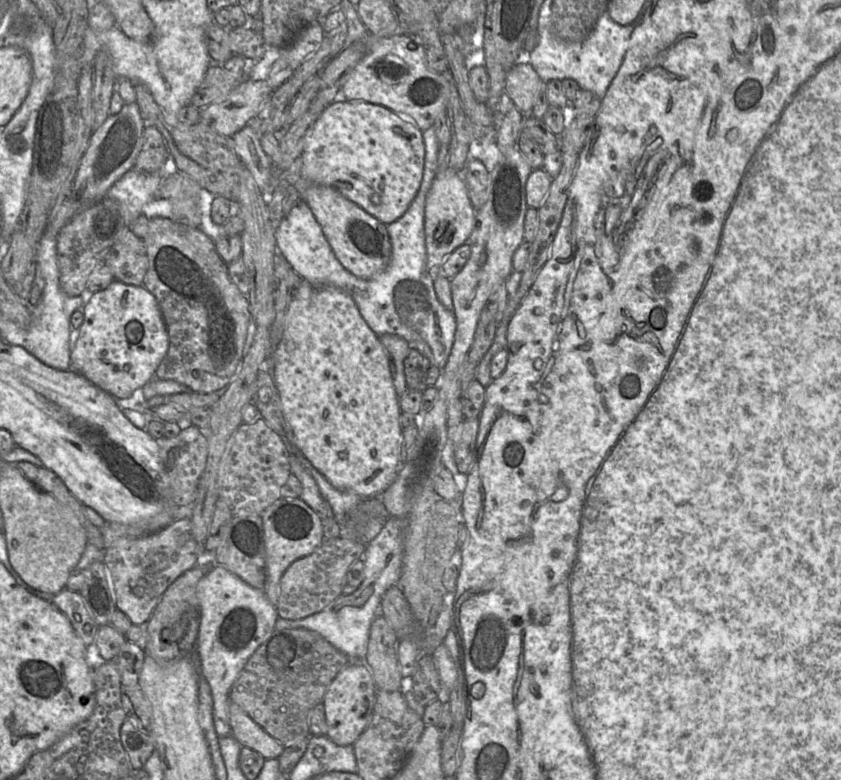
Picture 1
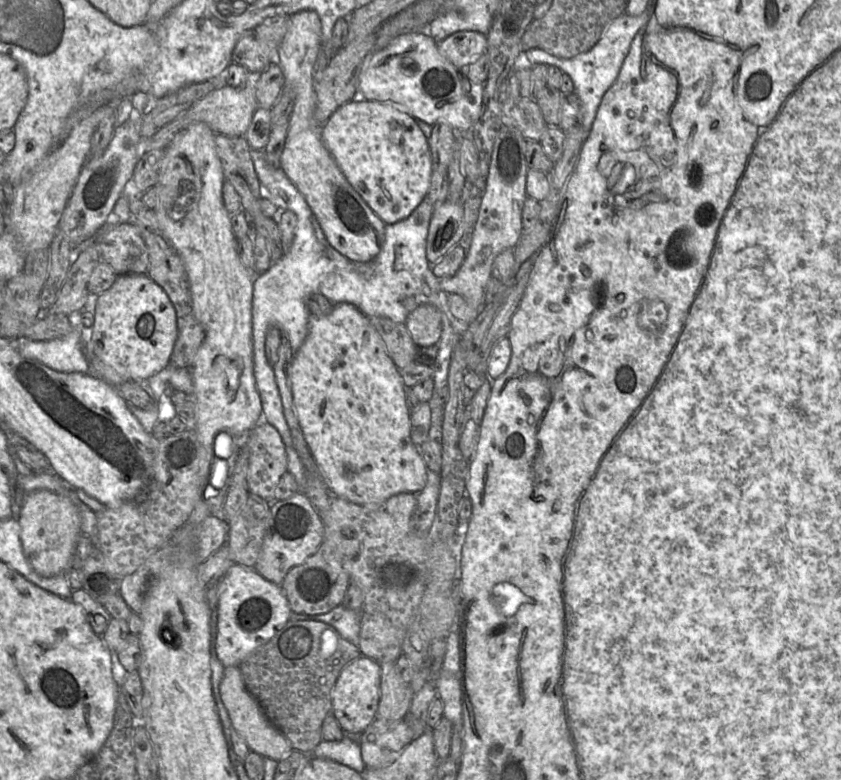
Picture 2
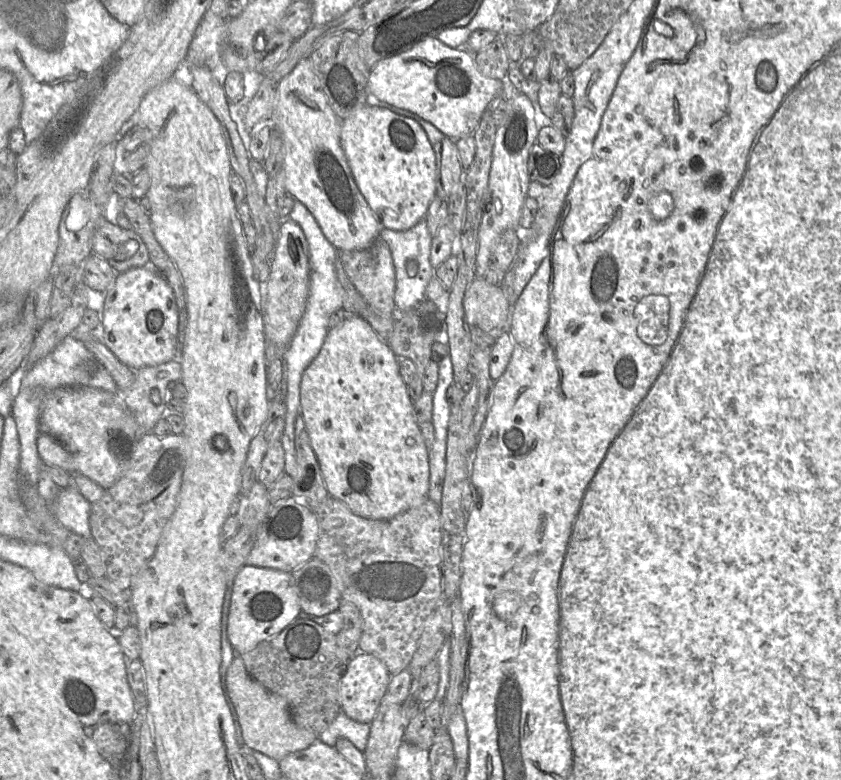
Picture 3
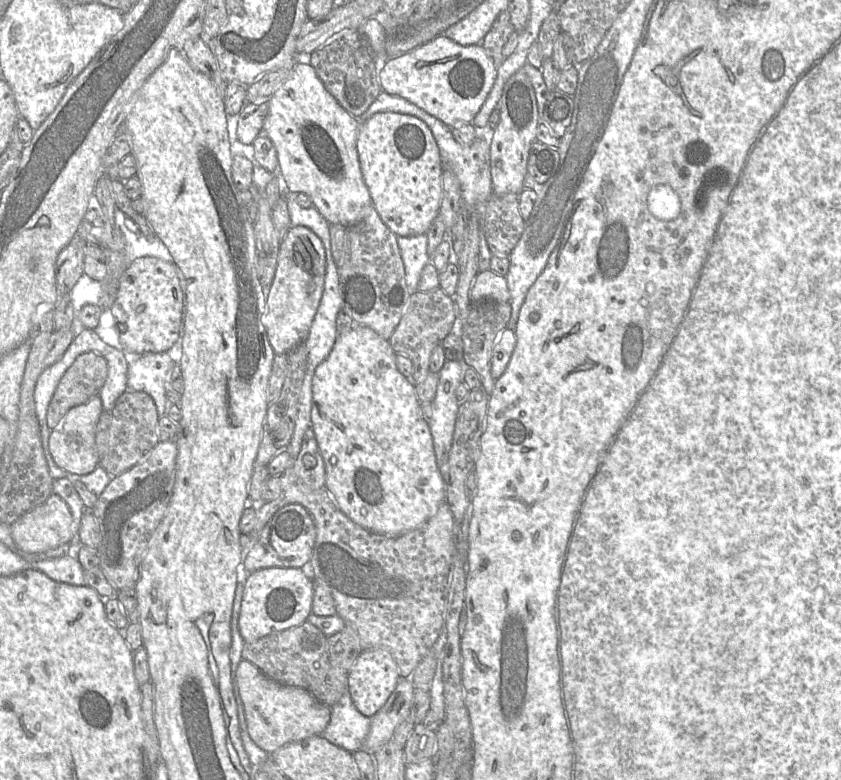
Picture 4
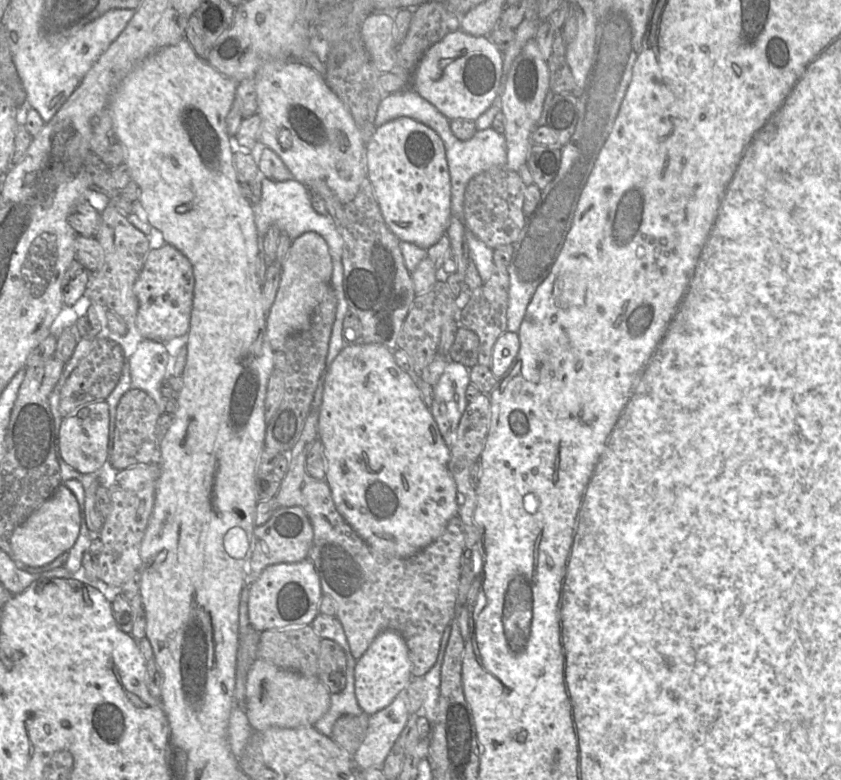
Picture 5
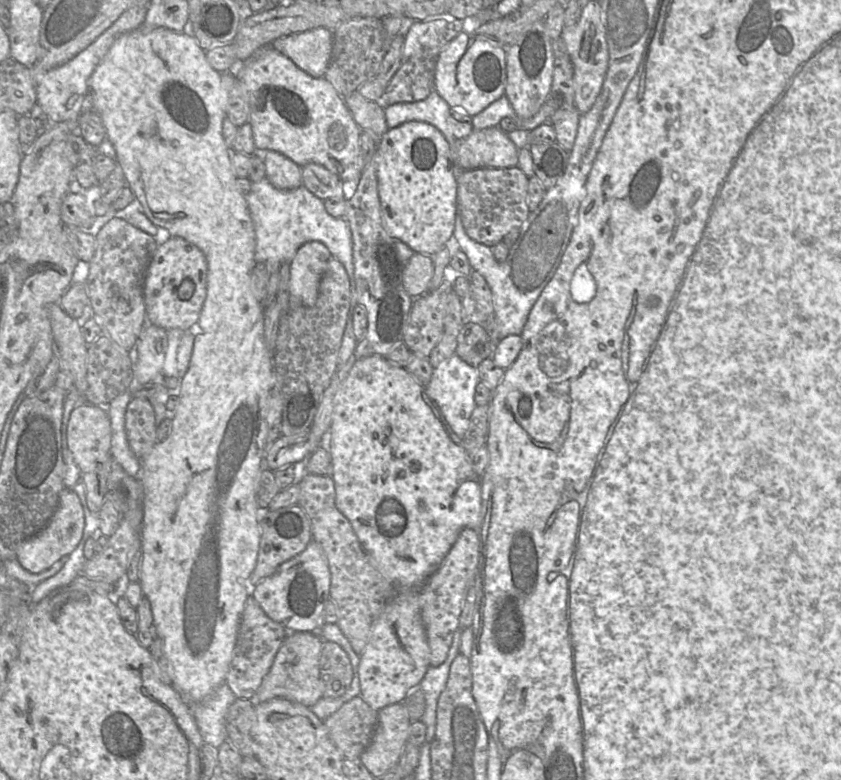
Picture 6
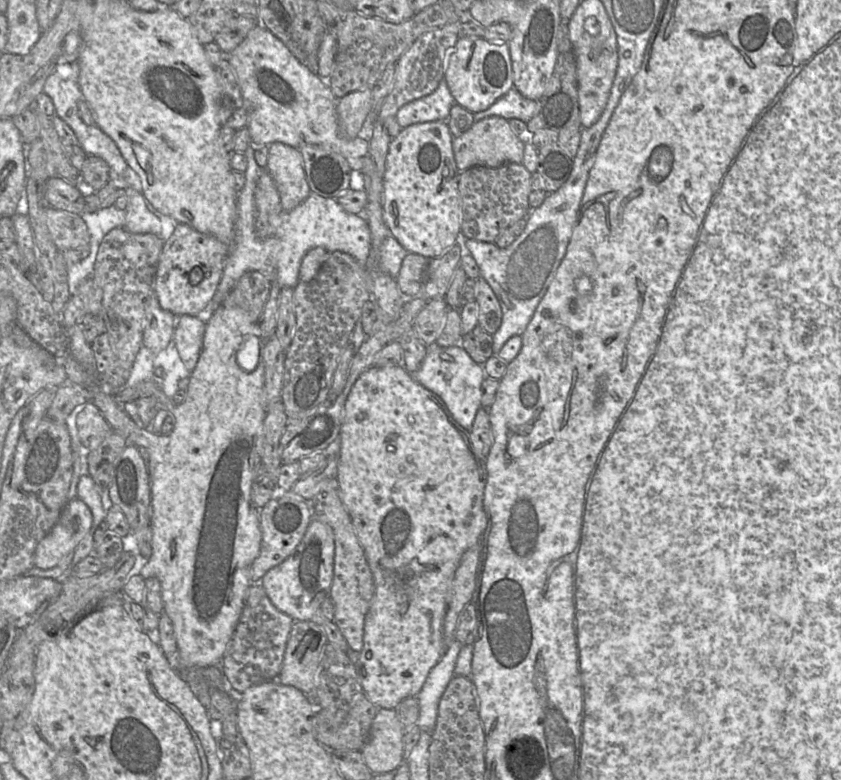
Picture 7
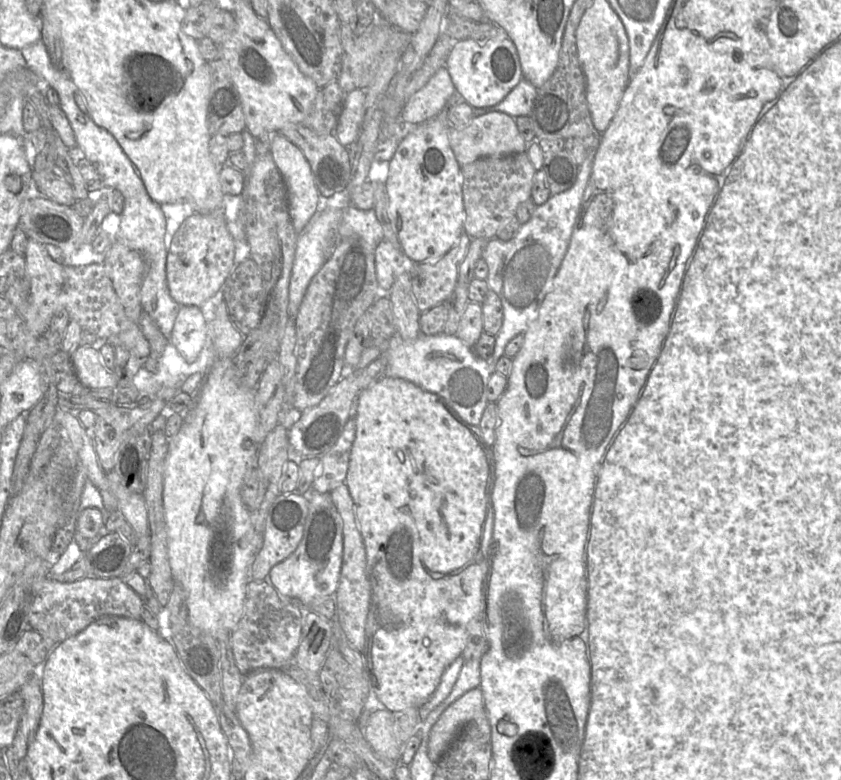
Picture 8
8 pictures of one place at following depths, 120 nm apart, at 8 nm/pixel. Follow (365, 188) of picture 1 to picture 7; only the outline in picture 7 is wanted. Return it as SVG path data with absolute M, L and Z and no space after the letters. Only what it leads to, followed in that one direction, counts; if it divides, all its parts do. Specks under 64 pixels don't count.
M446 120L412 124L390 141L383 178L383 218L408 253L437 258L456 245L462 202L452 144Z

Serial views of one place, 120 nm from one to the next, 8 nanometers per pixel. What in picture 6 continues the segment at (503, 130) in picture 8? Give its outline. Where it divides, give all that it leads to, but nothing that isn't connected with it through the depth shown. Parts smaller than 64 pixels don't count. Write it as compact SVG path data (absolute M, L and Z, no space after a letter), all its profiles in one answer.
M499 127L474 130L468 137L457 139L453 153L454 166L461 170L479 168L511 168L518 165L519 149Z

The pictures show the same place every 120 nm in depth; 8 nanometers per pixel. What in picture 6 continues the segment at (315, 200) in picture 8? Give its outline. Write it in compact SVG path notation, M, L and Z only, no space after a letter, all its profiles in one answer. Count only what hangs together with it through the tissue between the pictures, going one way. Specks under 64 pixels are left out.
M268 151L265 160L266 178L279 190L292 190L302 185L302 167L285 155Z

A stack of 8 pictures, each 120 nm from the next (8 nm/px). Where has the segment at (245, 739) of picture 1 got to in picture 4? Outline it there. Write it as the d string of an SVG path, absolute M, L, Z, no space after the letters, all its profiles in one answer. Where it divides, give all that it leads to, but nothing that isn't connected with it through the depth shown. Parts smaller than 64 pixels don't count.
M244 659L238 665L235 678L244 706L248 734L262 750L274 753L288 743L321 735L325 730L331 707L318 702L307 690L282 685Z

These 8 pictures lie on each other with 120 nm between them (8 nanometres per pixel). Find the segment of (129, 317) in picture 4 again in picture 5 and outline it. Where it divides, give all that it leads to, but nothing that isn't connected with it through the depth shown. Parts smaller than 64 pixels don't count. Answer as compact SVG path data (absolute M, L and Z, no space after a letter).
M170 244L150 250L133 291L138 300L135 325L144 339L166 342L188 333L193 305L194 273L190 261Z

